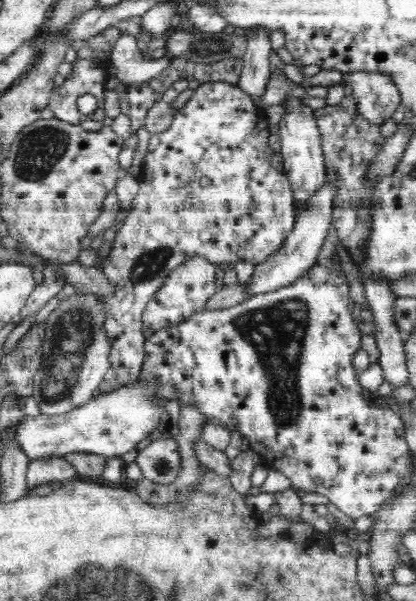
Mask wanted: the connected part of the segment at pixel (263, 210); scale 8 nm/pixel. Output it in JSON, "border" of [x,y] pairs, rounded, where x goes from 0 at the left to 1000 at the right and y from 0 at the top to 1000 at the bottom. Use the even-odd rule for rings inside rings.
{"border":[[[507,136],[495,140],[466,140],[464,158],[440,181],[425,183],[411,210],[399,218],[363,223],[353,250],[346,261],[346,276],[334,290],[334,321],[325,324],[325,331],[315,334],[315,348],[288,383],[274,396],[274,408],[260,423],[260,428],[245,439],[252,459],[262,463],[262,469],[272,473],[272,488],[257,494],[243,494],[250,504],[250,517],[255,531],[250,539],[252,552],[260,556],[262,566],[269,569],[269,581],[262,592],[262,602],[281,624],[284,644],[300,641],[320,641],[341,624],[341,611],[349,597],[349,557],[344,557],[344,521],[353,504],[363,496],[380,493],[385,478],[397,471],[406,456],[421,454],[421,448],[445,438],[454,429],[493,429],[512,439],[531,443],[555,443],[577,434],[599,434],[603,438],[625,439],[675,414],[683,401],[695,388],[702,386],[712,368],[712,354],[707,353],[704,319],[690,296],[675,298],[675,286],[661,285],[651,275],[656,250],[647,243],[649,225],[623,225],[623,218],[632,218],[642,211],[642,198],[635,183],[608,173],[606,161],[594,158],[575,143],[548,140],[541,136]]]}

